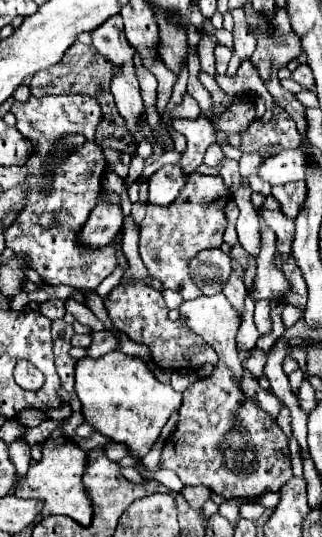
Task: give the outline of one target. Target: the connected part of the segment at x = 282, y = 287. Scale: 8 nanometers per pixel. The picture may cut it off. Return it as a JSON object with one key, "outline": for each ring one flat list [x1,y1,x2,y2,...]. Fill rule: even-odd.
{"outline":[[261,221,261,253,257,257,255,285,249,291,249,297,253,301,259,301,259,299,277,299,277,297,287,295,287,291,291,289,287,277,275,265,275,245,277,245,275,231,269,229]]}

